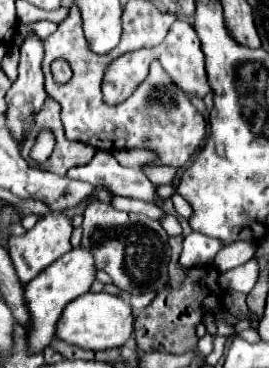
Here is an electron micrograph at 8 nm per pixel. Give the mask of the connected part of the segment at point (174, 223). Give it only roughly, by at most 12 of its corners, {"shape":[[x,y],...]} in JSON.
{"shape":[[164,214],[160,220],[168,236],[182,234],[178,218]]}

